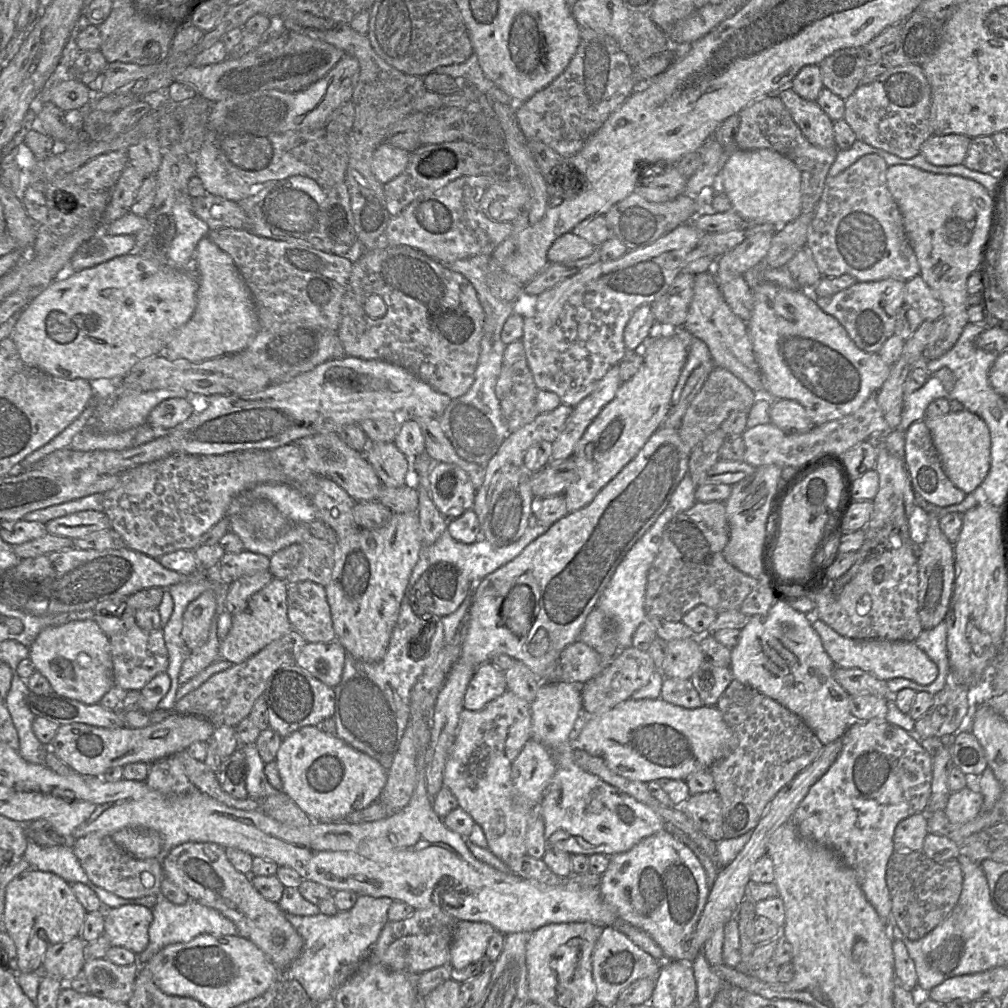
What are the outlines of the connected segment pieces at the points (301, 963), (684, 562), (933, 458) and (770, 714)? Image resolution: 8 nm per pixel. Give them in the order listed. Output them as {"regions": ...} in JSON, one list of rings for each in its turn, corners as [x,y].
{"regions":[[[[284,887],[282,897],[277,903],[286,913],[287,920],[303,938],[304,945],[300,956],[284,973],[286,978],[297,980],[314,1005],[334,996],[333,977],[345,964],[362,962],[379,938],[389,921],[388,910],[394,900],[388,897],[375,898],[359,895],[355,905],[346,911],[338,911],[333,916],[320,912],[317,905],[307,901],[298,888]]],[[[697,502],[688,510],[678,513],[666,525],[659,552],[648,572],[644,609],[647,616],[658,616],[679,622],[683,616],[699,604],[705,604],[716,612],[739,609],[747,595],[762,579],[748,576],[729,564],[723,550],[729,540],[729,524],[725,502]]],[[[923,420],[912,423],[905,431],[904,462],[914,491],[927,502],[946,507],[959,504],[966,497],[967,494],[957,488],[945,474],[934,448],[930,430]]],[[[733,679],[716,707],[736,737],[736,748],[709,768],[722,801],[724,839],[753,831],[777,793],[806,769],[823,744],[795,713]]]]}

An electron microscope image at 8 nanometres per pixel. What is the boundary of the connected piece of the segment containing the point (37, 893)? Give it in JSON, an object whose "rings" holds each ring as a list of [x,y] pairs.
{"rings":[[[28,869],[7,886],[2,930],[13,939],[18,955],[18,973],[42,972],[49,947],[81,937],[87,911],[69,882],[52,872]]]}

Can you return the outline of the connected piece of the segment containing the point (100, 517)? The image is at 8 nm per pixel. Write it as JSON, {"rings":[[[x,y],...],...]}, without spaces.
{"rings":[[[86,510],[48,521],[47,533],[72,540],[92,532],[111,528],[111,522],[104,511]]]}

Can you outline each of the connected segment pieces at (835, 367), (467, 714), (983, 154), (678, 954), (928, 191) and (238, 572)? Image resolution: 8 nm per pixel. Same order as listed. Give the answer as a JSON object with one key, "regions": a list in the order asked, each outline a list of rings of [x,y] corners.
{"regions":[[[[771,282],[758,283],[752,287],[753,310],[747,327],[752,341],[753,351],[760,366],[766,396],[770,399],[790,399],[799,402],[805,409],[815,425],[842,418],[857,411],[865,401],[882,387],[890,374],[891,366],[887,365],[878,353],[867,353],[856,346],[849,337],[845,328],[832,315],[824,312],[815,302],[810,292],[797,289],[790,290]]],[[[506,690],[480,710],[462,710],[454,745],[444,769],[443,786],[450,789],[459,807],[481,826],[489,850],[504,863],[527,854],[525,838],[531,811],[519,805],[511,767],[531,738],[530,704]]],[[[978,136],[971,138],[962,164],[970,170],[996,174],[1006,163],[991,136]]],[[[667,828],[642,839],[630,850],[610,857],[610,863],[601,875],[600,892],[618,916],[644,930],[662,948],[665,959],[692,966],[685,957],[685,941],[694,934],[708,901],[710,886],[707,874],[695,853]]],[[[910,165],[888,166],[886,181],[901,212],[906,236],[919,263],[920,276],[941,301],[942,317],[948,324],[943,339],[931,350],[923,351],[930,361],[948,352],[969,323],[967,279],[978,269],[980,248],[989,225],[991,200],[988,190],[972,179],[932,173]]],[[[243,549],[240,553],[224,553],[219,562],[223,579],[233,581],[245,575],[269,570],[270,560],[263,554],[253,553]]]]}

